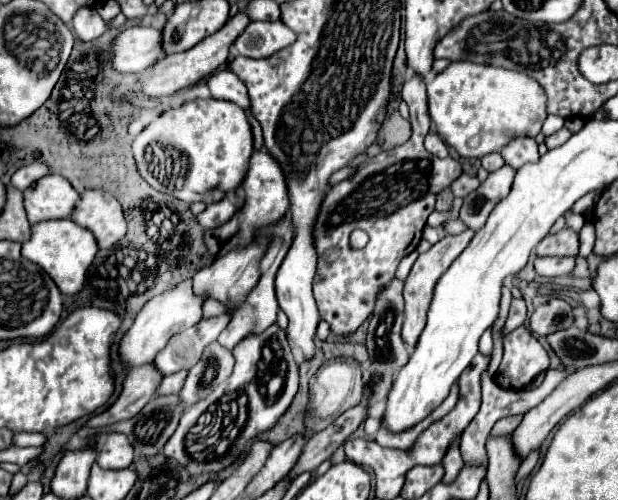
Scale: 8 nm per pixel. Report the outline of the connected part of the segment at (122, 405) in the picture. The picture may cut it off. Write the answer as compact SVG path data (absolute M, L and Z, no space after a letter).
M153 362L145 366L135 366L127 374L123 392L117 398L117 402L109 410L93 416L87 426L105 426L109 422L121 422L121 420L133 418L155 396L161 380L163 380L163 374L157 370Z

